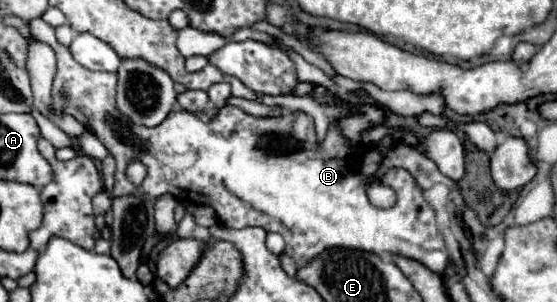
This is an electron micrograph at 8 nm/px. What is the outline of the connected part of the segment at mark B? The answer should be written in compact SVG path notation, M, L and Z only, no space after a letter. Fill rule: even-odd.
M31 19L29 27L31 27L33 37L37 41L47 43L57 55L57 75L55 75L55 83L53 83L53 111L55 113L51 115L51 119L59 121L63 111L71 113L79 123L83 123L87 129L91 129L101 139L101 143L109 149L109 153L117 161L113 197L125 197L125 195L135 193L135 197L145 195L145 197L155 199L155 197L169 193L173 197L179 197L179 201L187 203L187 205L209 205L215 209L219 221L225 227L241 229L241 227L261 225L267 231L281 233L287 243L285 253L289 257L293 257L299 267L307 265L311 259L315 259L325 249L345 247L345 249L371 251L377 255L391 253L391 255L415 259L421 265L425 265L427 269L431 269L433 273L443 277L443 273L449 265L449 255L447 255L443 233L437 229L435 211L423 199L423 189L417 185L417 181L409 175L407 169L393 167L383 175L383 183L395 189L397 203L391 209L373 207L365 195L365 185L373 179L373 175L371 177L363 175L361 151L359 151L359 155L355 155L355 147L349 145L349 141L343 137L341 129L335 123L329 125L325 139L317 141L313 119L303 111L293 111L293 113L287 113L277 119L257 119L257 117L247 115L239 107L223 107L217 113L217 117L209 123L209 129L207 129L207 125L199 125L197 117L193 117L193 113L187 113L187 111L171 113L161 125L157 125L153 129L137 127L129 119L125 119L115 107L115 75L113 73L89 71L89 69L81 67L71 57L69 49L57 43L55 29L51 25L47 25L43 19ZM207 133L215 133L215 143L207 143ZM187 153L193 153L193 157L195 157L193 167L187 167L187 169L175 167L175 155L187 155ZM133 157L139 157L149 169L143 185L139 185L139 187L135 187L135 185L131 187L131 181L123 173L127 163Z

